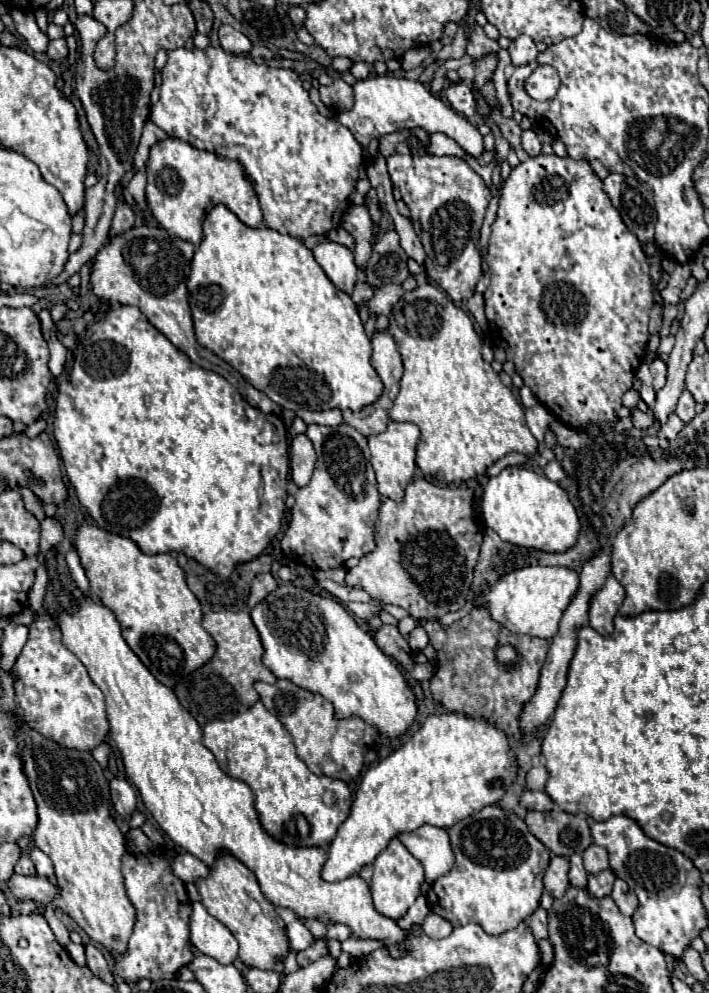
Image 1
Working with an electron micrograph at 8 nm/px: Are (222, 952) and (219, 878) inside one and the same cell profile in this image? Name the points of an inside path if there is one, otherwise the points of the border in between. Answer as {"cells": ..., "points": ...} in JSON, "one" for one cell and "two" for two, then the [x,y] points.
{"cells":"two","points":[[201,902],[207,909],[207,912],[213,918],[219,920],[221,924],[224,924],[237,939],[238,958]]}

